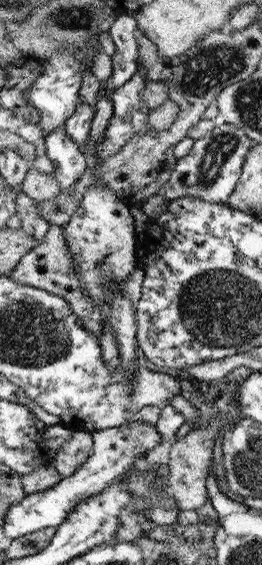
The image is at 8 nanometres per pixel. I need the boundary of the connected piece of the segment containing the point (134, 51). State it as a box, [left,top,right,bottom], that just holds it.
[108,16,139,89]

